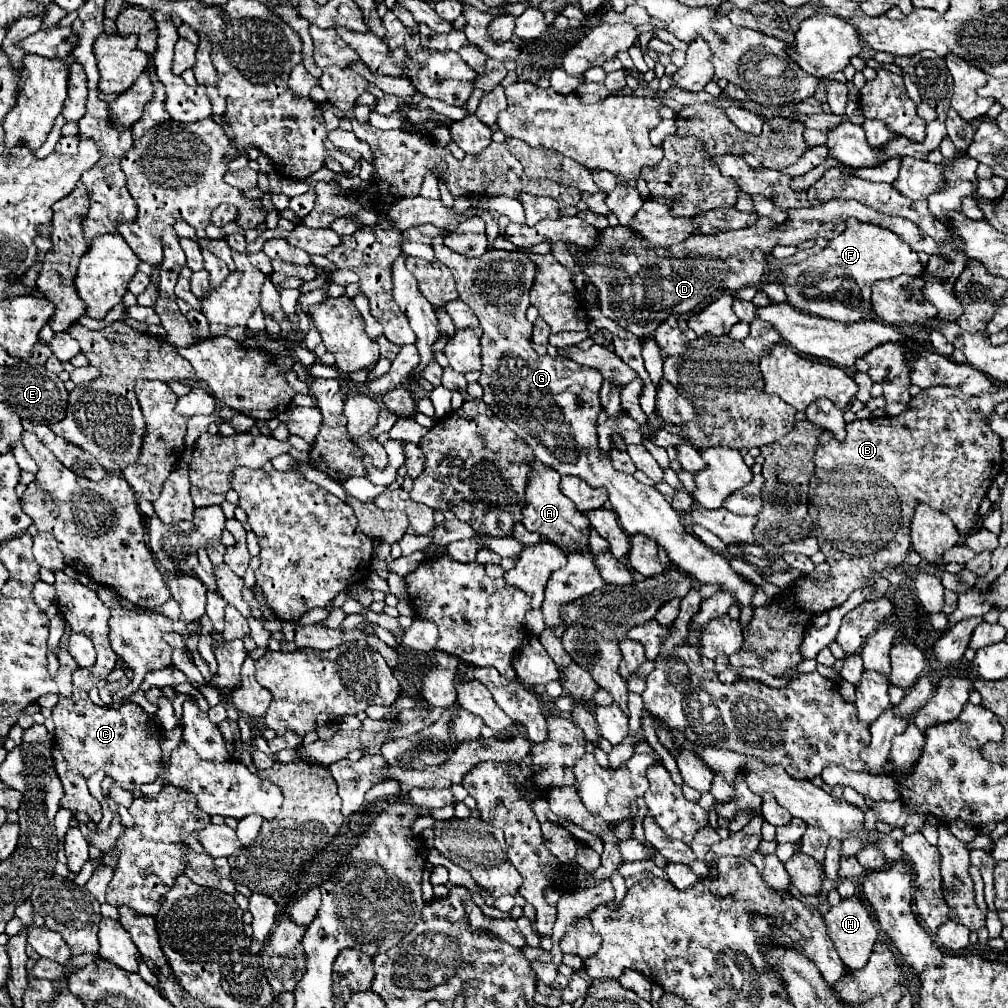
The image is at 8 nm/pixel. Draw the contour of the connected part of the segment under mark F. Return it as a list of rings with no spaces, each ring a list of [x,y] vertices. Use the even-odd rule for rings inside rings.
[[[847,219],[845,231],[831,239],[825,249],[809,255],[797,265],[781,267],[781,283],[787,293],[787,303],[817,317],[835,319],[841,323],[855,323],[869,319],[871,315],[871,285],[879,279],[891,279],[897,275],[919,277],[925,273],[917,253],[899,239],[899,235],[879,225]]]

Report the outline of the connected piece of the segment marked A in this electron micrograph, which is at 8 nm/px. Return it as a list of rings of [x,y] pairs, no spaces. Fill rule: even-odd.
[[[535,459],[535,467],[531,473],[531,481],[527,485],[527,507],[523,507],[523,525],[529,531],[539,533],[543,539],[555,543],[559,549],[569,553],[589,553],[589,519],[575,511],[575,505],[559,491],[559,479],[561,475],[555,469],[549,469],[547,465],[539,463]]]

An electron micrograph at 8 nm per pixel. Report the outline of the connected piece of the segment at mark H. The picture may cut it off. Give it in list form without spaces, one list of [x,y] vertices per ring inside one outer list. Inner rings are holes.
[[[855,895],[841,899],[841,903],[837,907],[831,907],[829,913],[825,913],[823,917],[825,917],[825,923],[827,923],[829,937],[835,943],[835,949],[837,949],[839,957],[843,959],[843,963],[849,969],[865,967],[865,963],[867,963],[867,959],[873,951],[873,945],[877,941],[877,923],[875,923],[873,915],[867,911],[863,899],[859,899]]]

